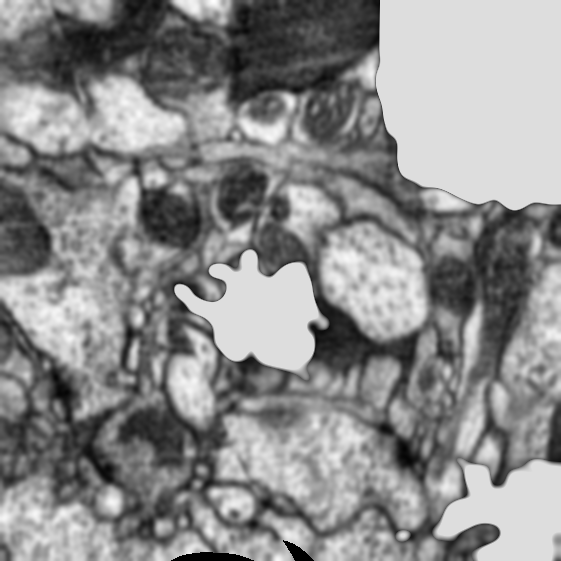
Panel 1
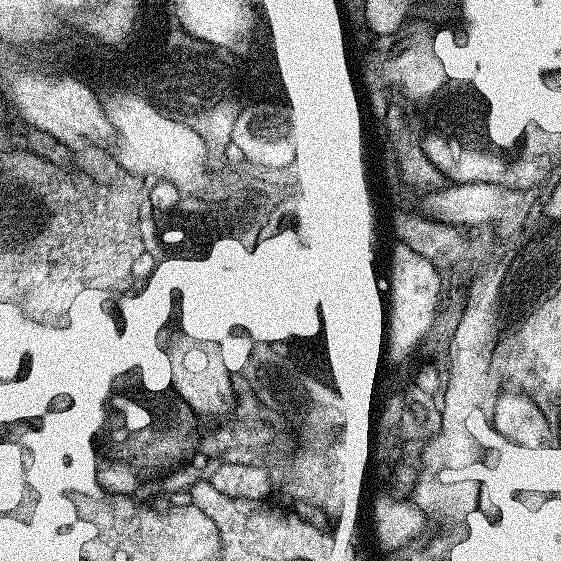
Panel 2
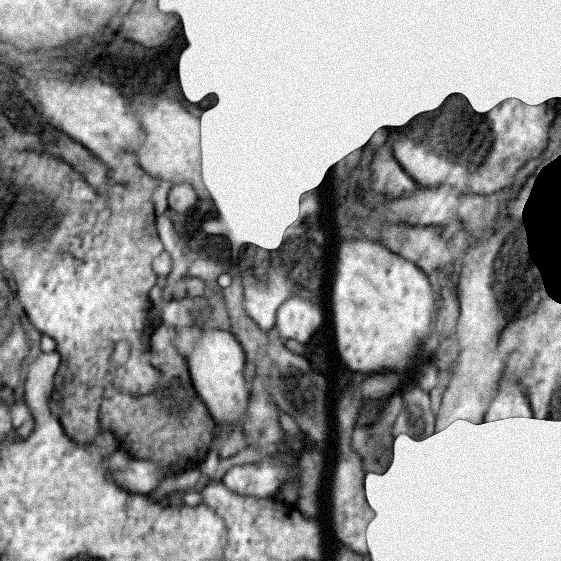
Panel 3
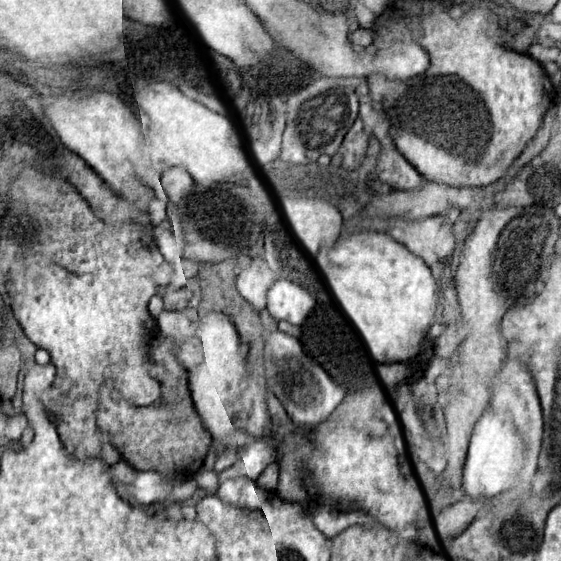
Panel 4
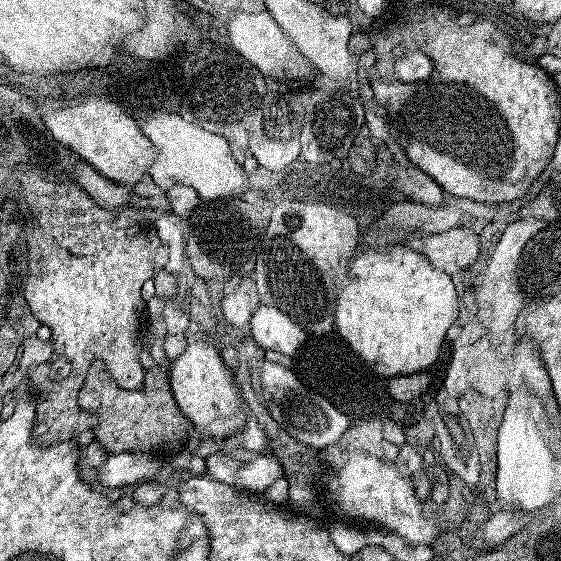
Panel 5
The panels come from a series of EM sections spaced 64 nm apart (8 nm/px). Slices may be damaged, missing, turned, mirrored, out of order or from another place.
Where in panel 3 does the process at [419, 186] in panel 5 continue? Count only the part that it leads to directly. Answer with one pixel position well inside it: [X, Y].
[387, 178]

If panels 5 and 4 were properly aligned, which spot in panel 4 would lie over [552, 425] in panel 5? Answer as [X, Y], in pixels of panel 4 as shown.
[531, 421]

